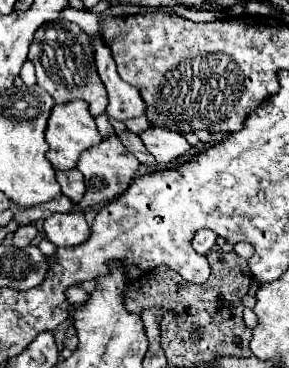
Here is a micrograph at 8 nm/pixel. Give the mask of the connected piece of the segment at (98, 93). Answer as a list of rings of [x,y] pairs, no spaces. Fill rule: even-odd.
[[[58,18],[54,22],[46,22],[46,26],[40,26],[30,46],[28,60],[32,60],[36,66],[38,86],[42,86],[54,98],[56,104],[84,100],[88,102],[88,110],[94,118],[106,112],[108,92],[96,72],[94,48],[90,44],[90,38],[86,32],[82,32],[78,24],[68,22],[66,18]]]

